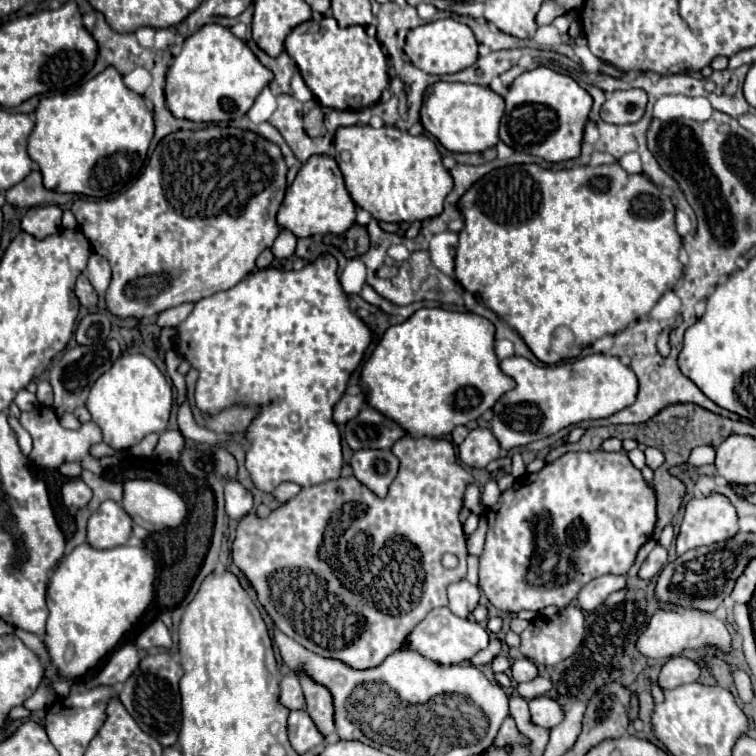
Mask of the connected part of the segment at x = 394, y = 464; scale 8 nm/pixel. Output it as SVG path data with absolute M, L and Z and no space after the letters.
M360 449L350 461L354 477L372 489L378 497L388 493L398 473L398 457L390 449Z

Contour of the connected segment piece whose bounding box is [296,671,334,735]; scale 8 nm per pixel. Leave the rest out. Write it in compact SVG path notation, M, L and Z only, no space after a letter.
M298 671L296 677L298 677L298 681L300 681L302 689L304 689L304 695L306 695L306 711L314 719L316 727L324 735L334 733L334 703L332 703L332 693L324 685L316 683L314 679L310 679L302 671Z

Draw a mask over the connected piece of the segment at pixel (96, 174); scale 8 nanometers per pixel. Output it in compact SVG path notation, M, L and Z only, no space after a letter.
M108 67L76 93L40 101L28 155L40 165L46 189L108 199L140 177L152 135L154 119L144 99L124 85L116 69Z

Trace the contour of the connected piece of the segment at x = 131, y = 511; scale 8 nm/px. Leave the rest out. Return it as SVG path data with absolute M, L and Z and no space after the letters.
M144 479L124 483L122 507L136 525L148 531L174 529L186 517L186 503L176 491Z

